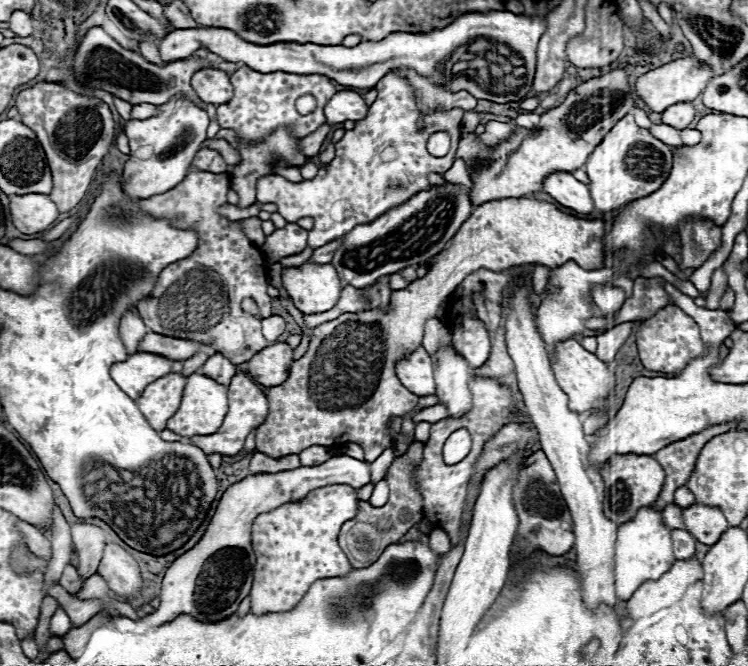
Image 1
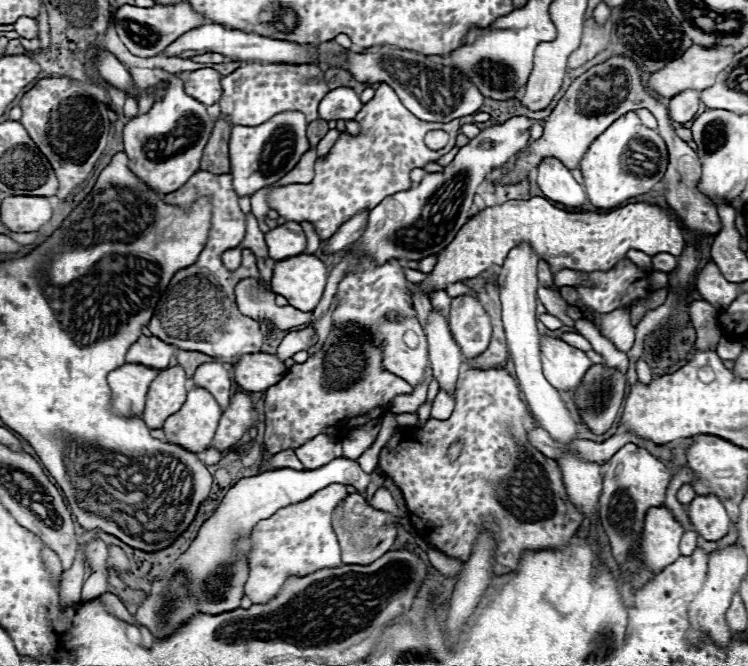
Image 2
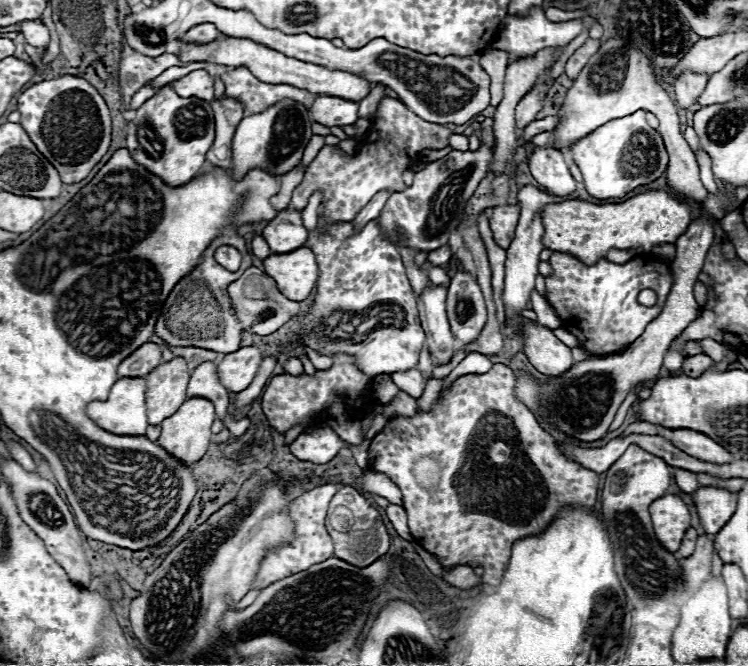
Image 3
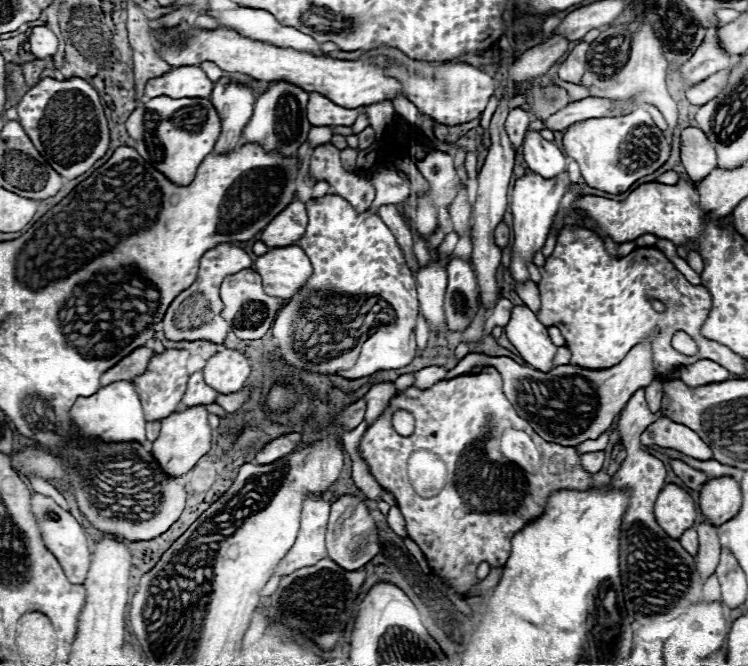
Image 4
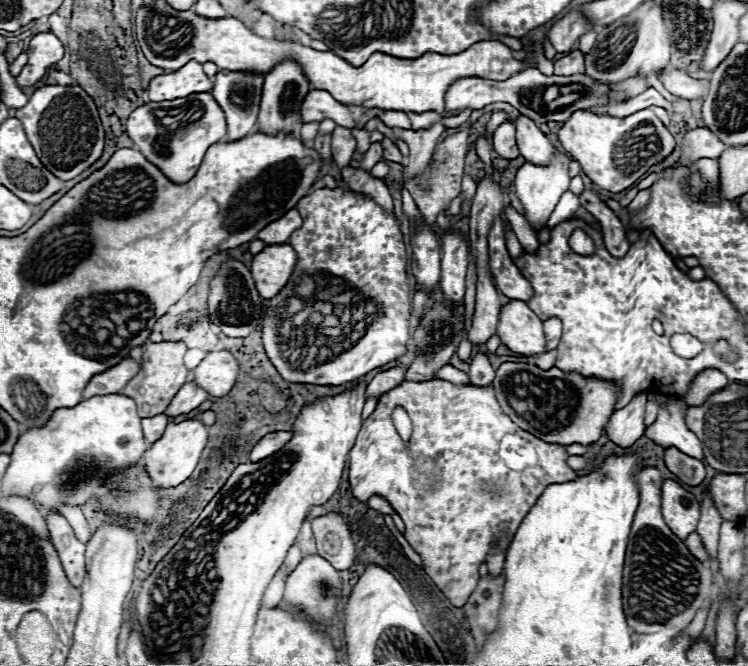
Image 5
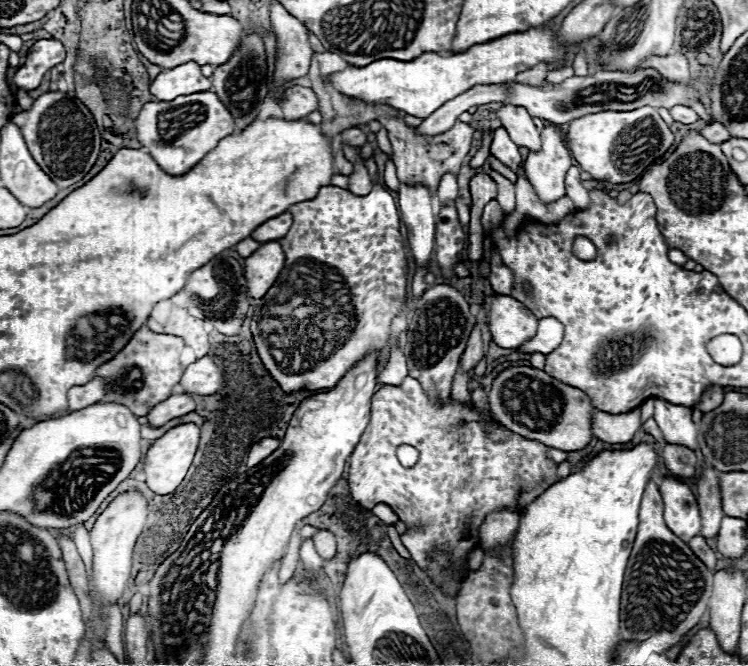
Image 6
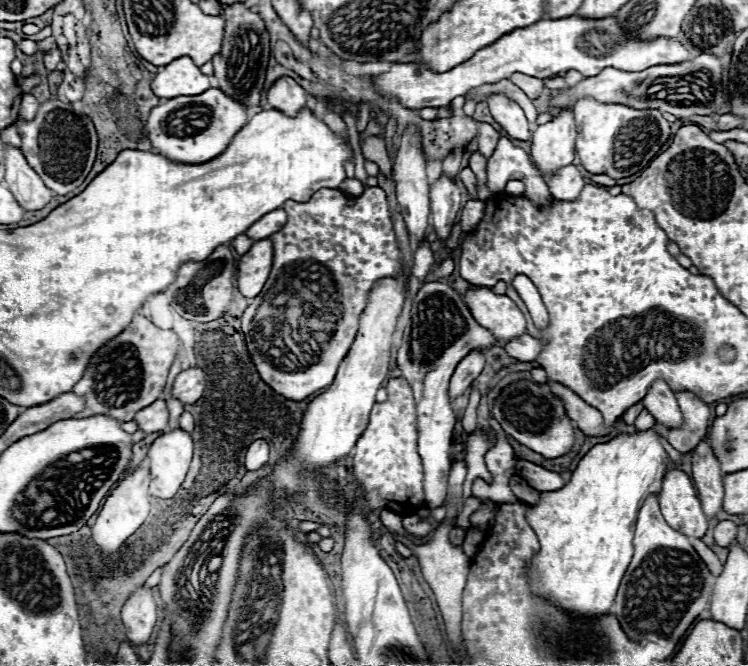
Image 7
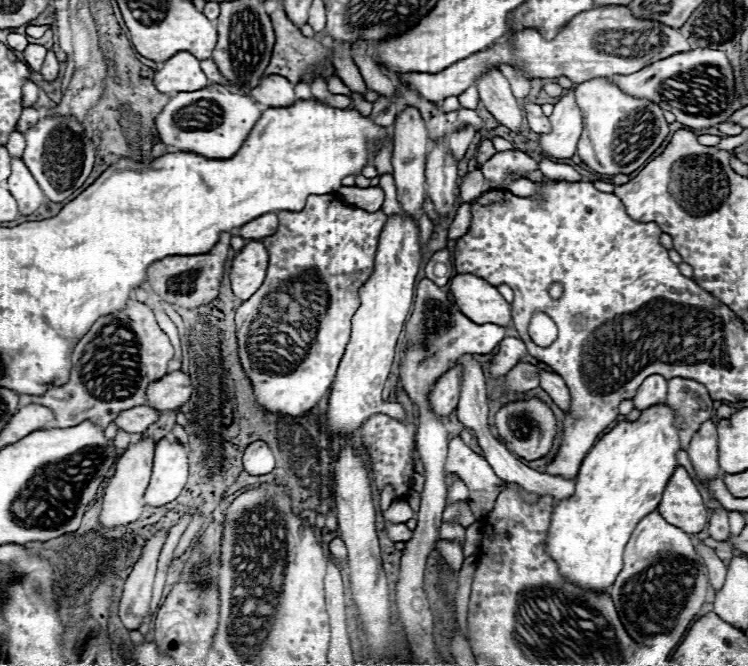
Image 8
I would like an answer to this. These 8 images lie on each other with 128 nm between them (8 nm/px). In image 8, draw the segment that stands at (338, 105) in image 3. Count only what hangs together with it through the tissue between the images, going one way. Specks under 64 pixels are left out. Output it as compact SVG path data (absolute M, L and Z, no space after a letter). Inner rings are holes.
M272 74L268 78L262 78L260 84L252 90L246 90L248 94L252 94L256 98L256 102L266 104L270 108L282 108L282 106L290 106L292 102L296 102L296 94L294 94L294 84L288 82L286 78L280 78L278 74Z

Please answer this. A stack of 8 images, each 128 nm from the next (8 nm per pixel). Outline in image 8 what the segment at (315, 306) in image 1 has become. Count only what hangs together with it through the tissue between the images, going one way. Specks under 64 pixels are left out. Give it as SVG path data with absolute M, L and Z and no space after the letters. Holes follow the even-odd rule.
M248 242L232 260L230 282L238 298L248 300L264 282L268 268L268 250L262 242Z

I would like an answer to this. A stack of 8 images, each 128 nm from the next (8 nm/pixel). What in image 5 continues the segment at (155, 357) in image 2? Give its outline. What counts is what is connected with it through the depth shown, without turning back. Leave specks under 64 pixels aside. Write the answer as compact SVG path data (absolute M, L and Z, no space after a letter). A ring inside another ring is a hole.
M124 358L120 364L112 366L110 370L94 376L86 390L84 390L84 400L92 396L104 396L104 394L116 394L120 392L134 376L138 374L138 362L134 358Z

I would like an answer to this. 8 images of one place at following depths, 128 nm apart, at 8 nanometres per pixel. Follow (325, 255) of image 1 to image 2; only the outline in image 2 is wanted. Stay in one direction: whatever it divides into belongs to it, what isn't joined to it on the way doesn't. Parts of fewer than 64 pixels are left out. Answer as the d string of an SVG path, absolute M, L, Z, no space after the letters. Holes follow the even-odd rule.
M360 212L360 214L356 214L352 220L344 222L344 224L338 228L338 232L326 242L324 254L336 254L336 252L344 250L346 246L354 244L354 242L360 238L360 234L364 232L366 220L368 220L368 212Z

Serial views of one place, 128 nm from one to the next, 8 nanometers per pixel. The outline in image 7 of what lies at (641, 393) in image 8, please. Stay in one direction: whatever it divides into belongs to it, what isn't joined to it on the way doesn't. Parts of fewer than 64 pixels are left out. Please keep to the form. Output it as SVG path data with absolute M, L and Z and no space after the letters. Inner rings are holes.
M656 380L650 386L642 404L656 418L656 422L666 426L668 430L672 430L676 426L682 426L682 422L684 422L682 414L680 414L680 406L676 406L674 392L662 380Z

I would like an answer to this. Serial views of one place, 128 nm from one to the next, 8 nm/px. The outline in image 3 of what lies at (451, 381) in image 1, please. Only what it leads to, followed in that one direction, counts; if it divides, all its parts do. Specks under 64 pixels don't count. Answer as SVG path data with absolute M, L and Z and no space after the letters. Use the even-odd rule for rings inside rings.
M426 288L418 300L418 310L430 356L438 366L448 364L456 352L456 344L446 318L446 288Z

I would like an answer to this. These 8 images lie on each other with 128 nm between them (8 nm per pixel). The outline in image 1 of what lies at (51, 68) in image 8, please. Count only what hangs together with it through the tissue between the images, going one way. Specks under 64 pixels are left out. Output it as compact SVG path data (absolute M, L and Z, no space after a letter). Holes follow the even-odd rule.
M16 10L16 12L10 16L8 24L10 24L8 28L10 28L14 34L18 34L18 36L30 36L30 34L34 32L32 16L26 14L26 12L22 12L22 10Z

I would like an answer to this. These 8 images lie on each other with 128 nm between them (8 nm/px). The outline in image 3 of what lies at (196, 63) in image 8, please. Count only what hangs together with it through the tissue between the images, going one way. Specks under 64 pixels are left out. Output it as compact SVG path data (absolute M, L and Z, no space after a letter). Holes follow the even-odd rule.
M194 70L194 72L182 76L180 80L172 82L172 86L184 98L196 96L206 102L214 100L214 78L206 70ZM144 86L140 88L134 96L132 96L132 102L130 102L130 110L136 110L136 106L142 106L148 98L152 98L152 94L156 94L158 90L154 90L152 86Z

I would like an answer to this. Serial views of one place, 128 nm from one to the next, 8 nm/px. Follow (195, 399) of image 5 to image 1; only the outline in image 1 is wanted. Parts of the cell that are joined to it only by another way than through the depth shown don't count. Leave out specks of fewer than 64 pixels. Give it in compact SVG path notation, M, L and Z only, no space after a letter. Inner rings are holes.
M212 354L204 366L198 368L200 374L206 374L210 378L214 378L216 382L228 386L230 378L236 374L236 364L228 362L228 358L224 358L222 354Z

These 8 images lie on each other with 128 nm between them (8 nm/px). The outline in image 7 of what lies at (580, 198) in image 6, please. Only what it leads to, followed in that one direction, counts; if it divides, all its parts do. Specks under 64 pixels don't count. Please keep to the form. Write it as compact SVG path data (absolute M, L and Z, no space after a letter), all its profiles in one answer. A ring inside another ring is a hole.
M572 164L560 168L546 182L548 182L548 188L556 200L568 200L568 202L576 200L580 196L580 190L584 188L584 178L578 172L578 168Z

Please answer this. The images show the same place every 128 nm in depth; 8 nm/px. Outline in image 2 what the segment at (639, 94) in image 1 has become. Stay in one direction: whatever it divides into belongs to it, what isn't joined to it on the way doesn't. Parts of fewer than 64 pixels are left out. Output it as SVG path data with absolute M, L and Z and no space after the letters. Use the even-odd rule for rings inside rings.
M690 46L684 56L680 56L678 60L668 62L668 66L660 68L658 72L654 72L648 80L648 88L658 94L658 98L674 98L676 94L684 92L684 90L704 90L708 86L712 86L712 82L716 80L716 74L720 74L720 70L724 70L724 66L728 66L728 62L732 60L732 48L702 48L702 46Z

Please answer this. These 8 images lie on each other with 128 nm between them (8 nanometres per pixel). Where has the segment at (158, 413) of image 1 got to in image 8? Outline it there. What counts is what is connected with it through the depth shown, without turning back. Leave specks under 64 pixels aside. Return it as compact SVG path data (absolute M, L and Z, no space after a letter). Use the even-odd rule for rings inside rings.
M130 300L124 312L110 318L100 318L76 344L70 382L50 388L44 396L34 396L32 402L44 404L56 412L54 422L46 428L76 426L84 420L106 428L118 418L120 412L146 404L148 384L168 374L168 362L172 356L172 344L160 330L152 310L142 302Z

